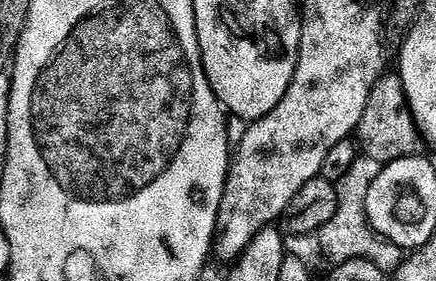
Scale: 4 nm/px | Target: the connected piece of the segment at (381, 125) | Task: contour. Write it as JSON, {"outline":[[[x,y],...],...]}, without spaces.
{"outline":[[[386,72],[380,76],[370,92],[366,110],[363,111],[354,136],[363,157],[376,160],[382,165],[392,164],[404,157],[413,156],[419,151],[419,129],[413,122],[413,114],[409,110],[408,99],[399,73]]]}

